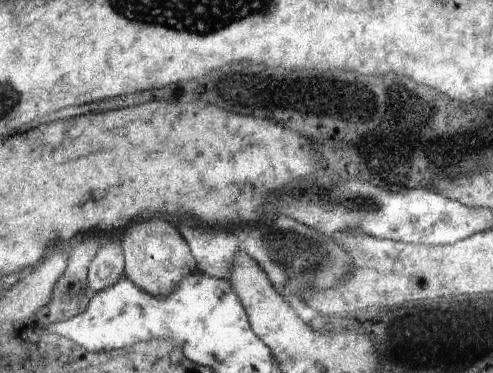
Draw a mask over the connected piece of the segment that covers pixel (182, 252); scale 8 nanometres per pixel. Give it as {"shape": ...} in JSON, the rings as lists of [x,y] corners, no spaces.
{"shape":[[[159,216],[140,219],[125,229],[121,246],[125,260],[125,276],[154,297],[171,296],[179,282],[196,270],[185,237],[171,222],[159,220]]]}

